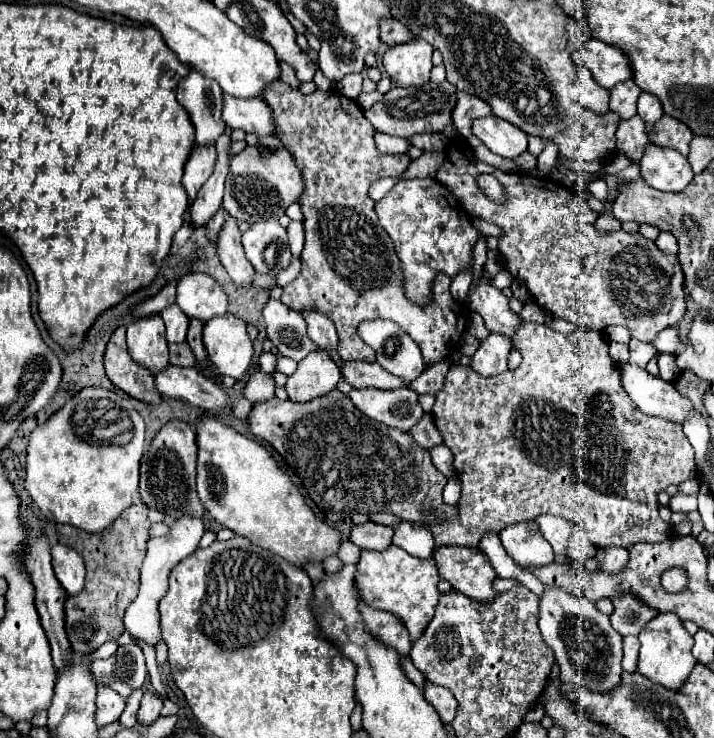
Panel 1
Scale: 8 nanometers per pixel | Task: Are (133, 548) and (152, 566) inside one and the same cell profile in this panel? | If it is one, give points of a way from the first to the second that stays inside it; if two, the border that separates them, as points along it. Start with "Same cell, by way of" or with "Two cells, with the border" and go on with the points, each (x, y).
Two cells, with the border (125, 630), (124, 615), (131, 602), (139, 595), (140, 569), (146, 556), (146, 545), (149, 539)

